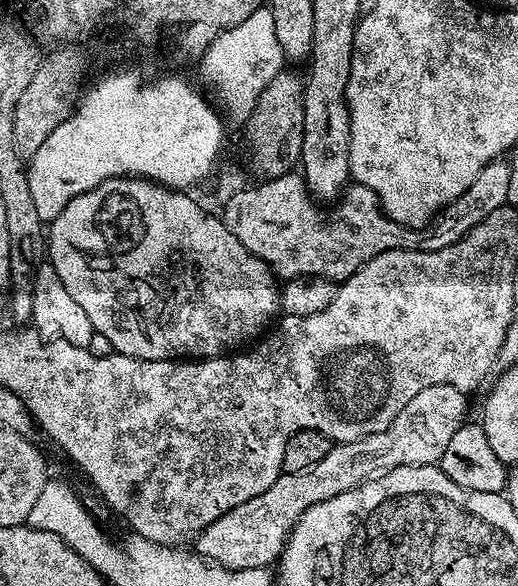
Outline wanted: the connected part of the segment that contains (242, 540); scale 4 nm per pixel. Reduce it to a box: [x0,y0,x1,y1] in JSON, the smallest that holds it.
[194,385,469,569]

